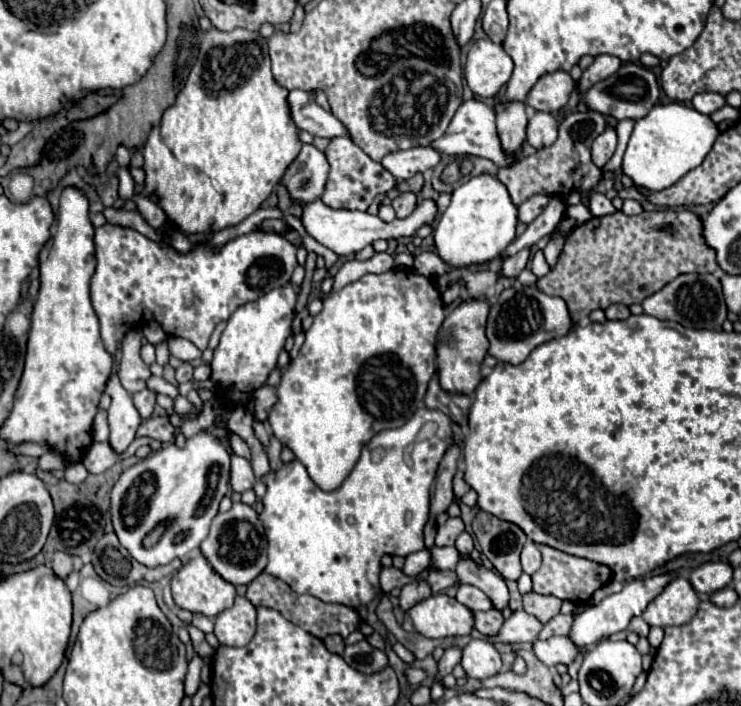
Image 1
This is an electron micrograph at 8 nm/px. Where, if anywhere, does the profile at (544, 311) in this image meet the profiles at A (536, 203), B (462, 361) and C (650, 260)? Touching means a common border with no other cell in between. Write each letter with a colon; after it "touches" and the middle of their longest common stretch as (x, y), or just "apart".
A: apart
B: touches (484, 329)
C: touches (561, 299)

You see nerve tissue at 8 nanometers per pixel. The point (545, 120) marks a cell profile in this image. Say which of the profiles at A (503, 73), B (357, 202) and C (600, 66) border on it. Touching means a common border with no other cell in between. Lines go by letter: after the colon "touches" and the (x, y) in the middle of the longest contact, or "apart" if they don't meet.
A: apart
B: apart
C: apart

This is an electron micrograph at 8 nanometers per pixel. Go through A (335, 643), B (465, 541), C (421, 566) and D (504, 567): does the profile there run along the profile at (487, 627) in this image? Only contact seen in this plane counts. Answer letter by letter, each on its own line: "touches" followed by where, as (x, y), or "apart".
A: apart
B: apart
C: apart
D: apart

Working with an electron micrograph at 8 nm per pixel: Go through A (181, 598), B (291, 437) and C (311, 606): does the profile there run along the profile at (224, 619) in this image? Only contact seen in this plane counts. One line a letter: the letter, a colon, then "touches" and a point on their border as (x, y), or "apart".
A: touches (227, 608)
B: apart
C: touches (250, 602)

